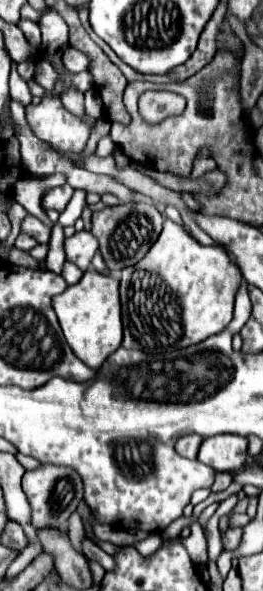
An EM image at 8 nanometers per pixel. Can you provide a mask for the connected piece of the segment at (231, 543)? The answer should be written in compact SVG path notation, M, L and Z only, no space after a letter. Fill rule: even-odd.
M233 527L233 529L227 529L221 537L223 541L223 549L225 551L235 551L241 543L241 537L243 537L243 527Z

